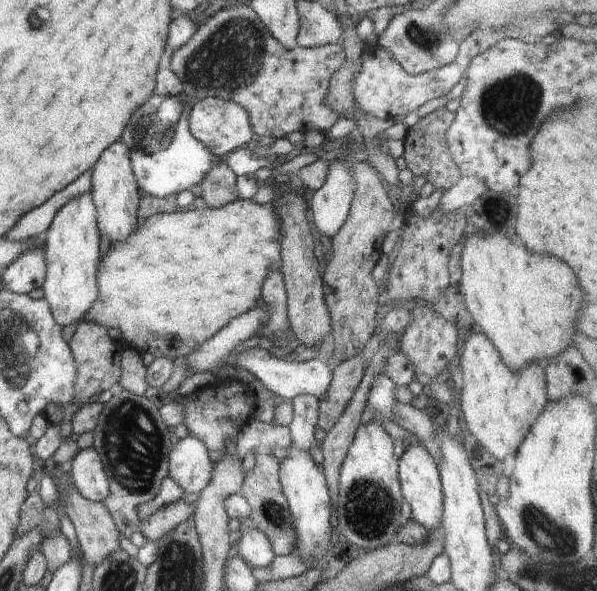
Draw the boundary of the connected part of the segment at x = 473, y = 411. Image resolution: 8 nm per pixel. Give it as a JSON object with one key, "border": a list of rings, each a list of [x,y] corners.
{"border":[[[474,329],[463,344],[463,352],[456,365],[464,380],[462,387],[457,390],[457,401],[465,426],[475,436],[479,451],[497,460],[515,455],[533,422],[547,406],[547,384],[541,366],[531,364],[527,370],[513,370],[501,362],[495,346],[478,329]]]}

